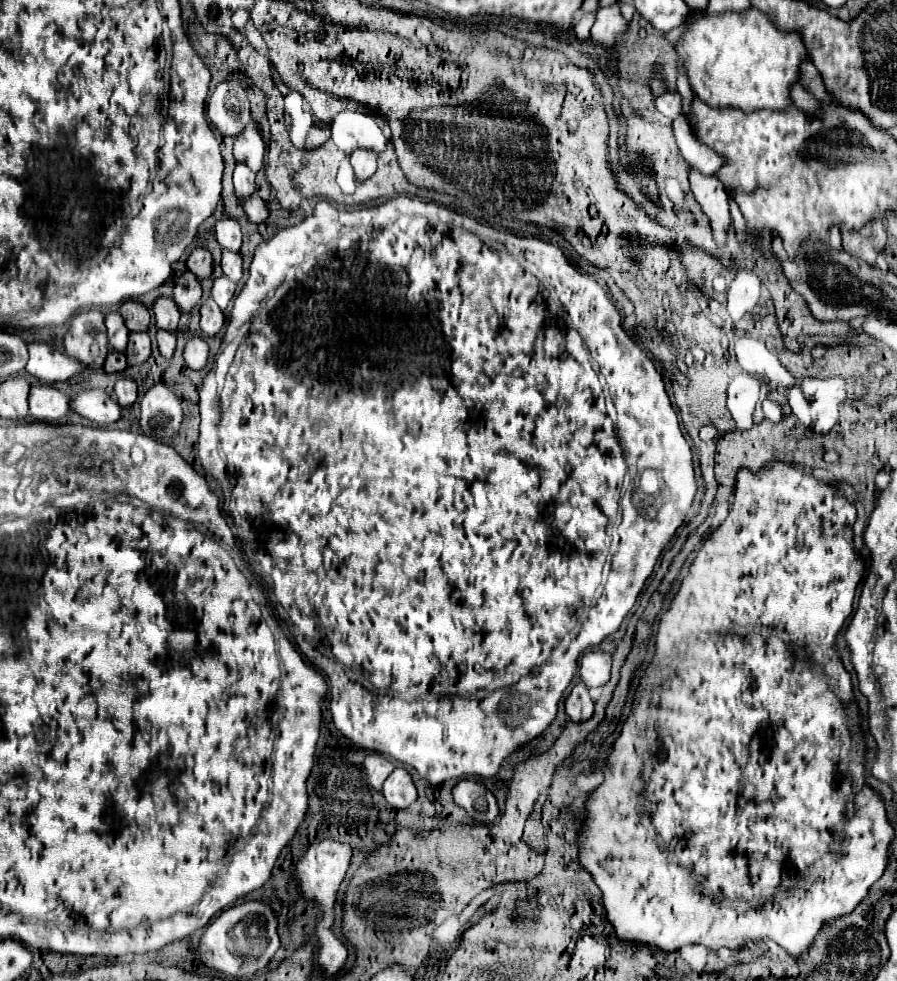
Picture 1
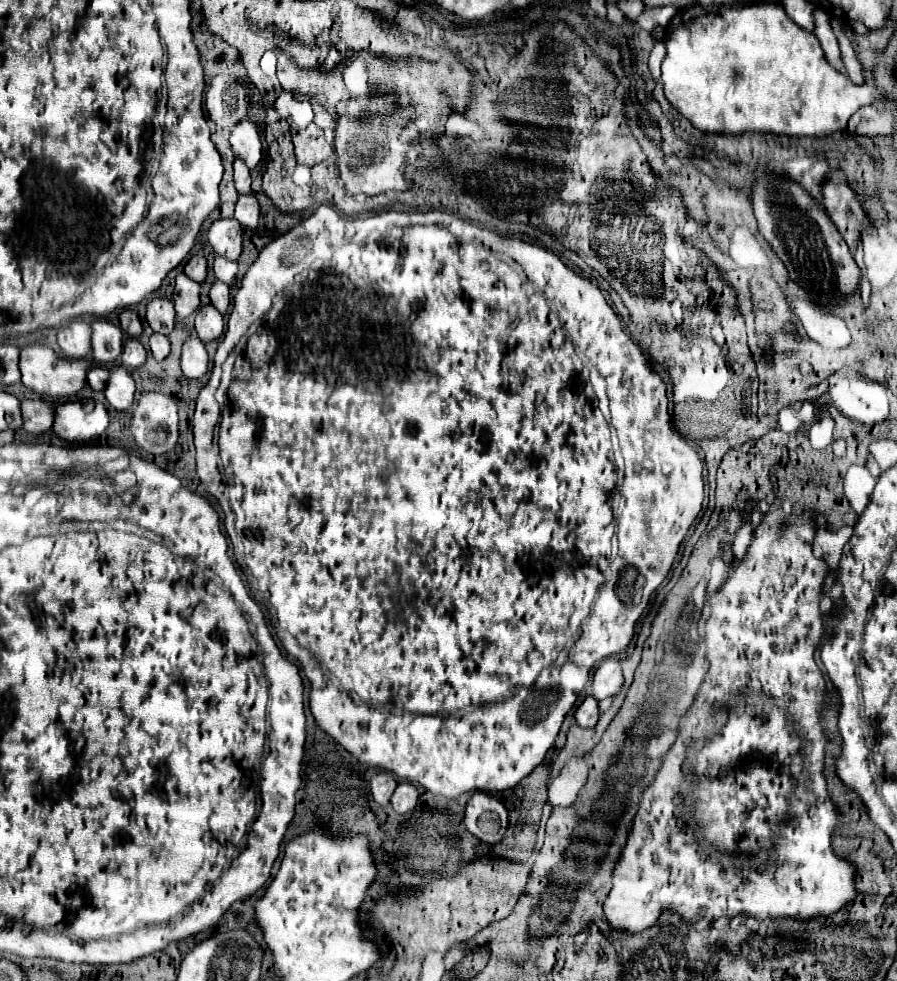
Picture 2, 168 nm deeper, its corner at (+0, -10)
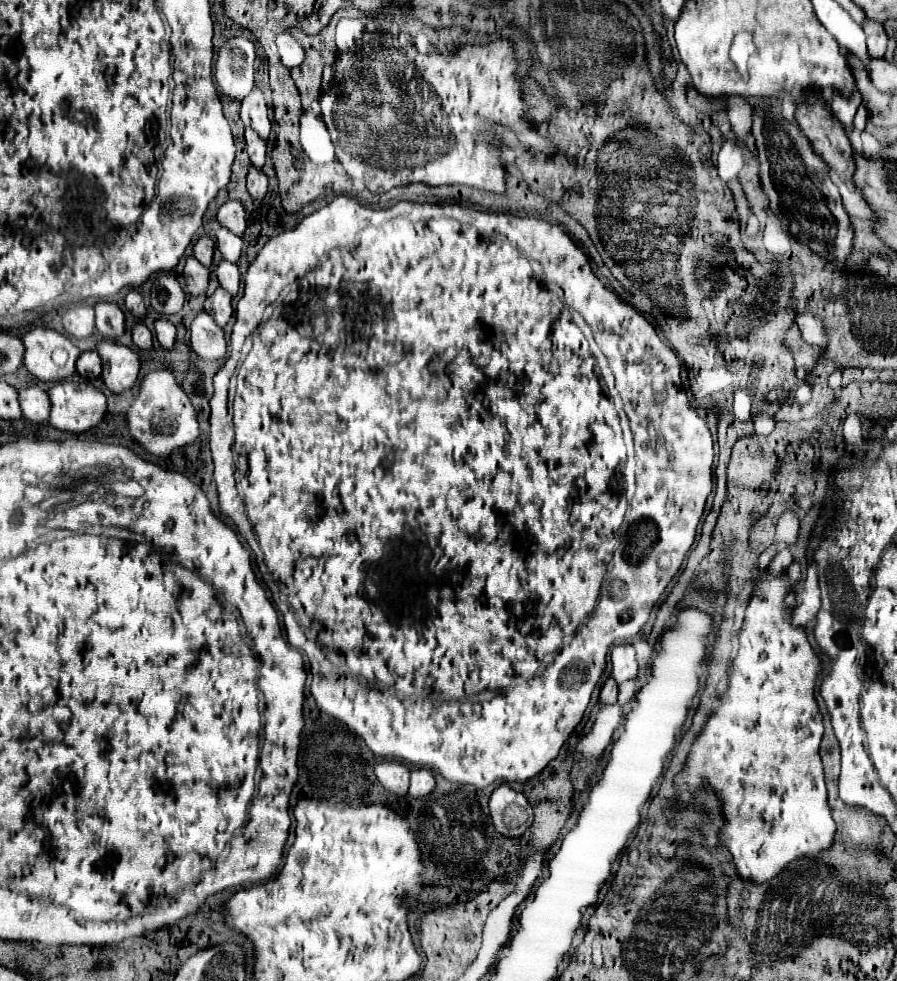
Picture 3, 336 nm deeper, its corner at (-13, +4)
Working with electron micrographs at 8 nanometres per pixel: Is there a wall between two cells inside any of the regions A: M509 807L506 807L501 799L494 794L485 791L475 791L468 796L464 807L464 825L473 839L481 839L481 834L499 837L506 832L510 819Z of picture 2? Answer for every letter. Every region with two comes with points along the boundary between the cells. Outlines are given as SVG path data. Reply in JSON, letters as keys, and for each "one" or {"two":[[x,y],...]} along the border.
{"A":"one"}

